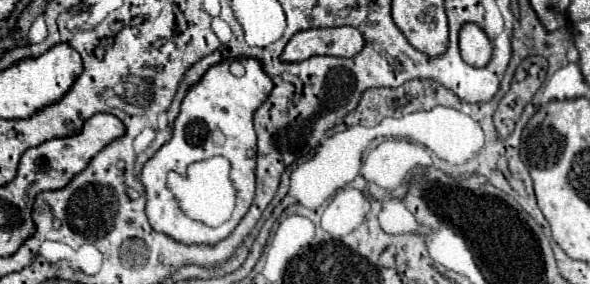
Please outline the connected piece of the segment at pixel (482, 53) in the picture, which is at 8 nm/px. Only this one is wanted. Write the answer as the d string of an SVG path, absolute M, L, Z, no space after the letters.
M466 23L460 31L460 53L468 65L486 67L492 55L492 43L478 25Z

